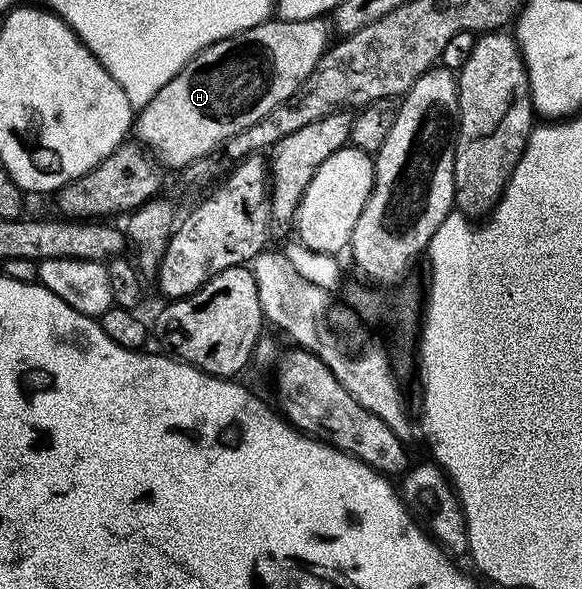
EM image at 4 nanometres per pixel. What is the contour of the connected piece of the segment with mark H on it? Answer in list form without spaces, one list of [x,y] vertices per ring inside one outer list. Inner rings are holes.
[[[272,17],[265,23],[217,41],[198,51],[171,80],[161,85],[149,105],[138,108],[133,119],[134,138],[167,169],[182,169],[193,161],[208,158],[215,153],[211,151],[218,147],[220,150],[234,135],[241,133],[241,129],[249,129],[249,125],[261,121],[261,117],[268,115],[277,104],[293,97],[305,77],[313,73],[332,39],[333,27],[326,18],[285,21]]]

